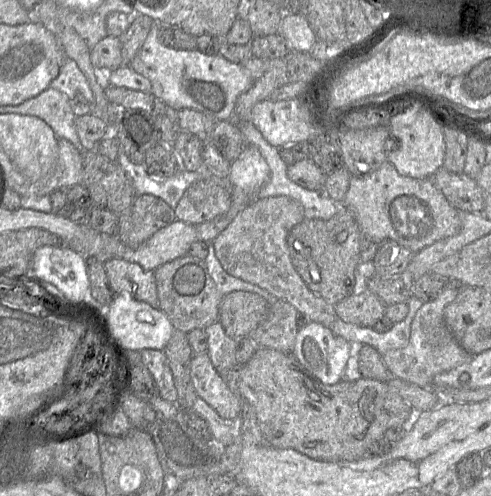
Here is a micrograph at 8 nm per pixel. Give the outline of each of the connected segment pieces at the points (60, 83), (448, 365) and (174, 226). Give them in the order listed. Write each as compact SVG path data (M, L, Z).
M64 58L59 74L50 87L65 93L71 100L93 105L93 91L89 82L77 63L70 58Z
M447 286L436 299L424 303L412 321L408 345L401 349L388 350L383 354L383 361L393 377L420 387L432 388L436 375L470 361L473 355L462 348L444 321L444 309L454 301L457 294L457 289Z
M175 220L135 249L126 246L117 236L102 234L104 255L87 257L96 257L103 262L118 257L135 262L145 270L154 271L169 261L187 255L196 240L196 226Z

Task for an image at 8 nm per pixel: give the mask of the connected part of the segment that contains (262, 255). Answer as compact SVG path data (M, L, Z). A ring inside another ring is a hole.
M289 197L254 199L213 240L214 251L228 274L257 285L278 300L290 303L310 322L330 326L337 319L335 305L328 303L306 286L288 256L287 236L304 219L301 204Z

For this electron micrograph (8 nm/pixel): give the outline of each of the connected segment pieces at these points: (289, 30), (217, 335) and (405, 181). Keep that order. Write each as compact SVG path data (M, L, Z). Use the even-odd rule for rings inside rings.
M302 13L284 14L278 33L287 40L293 52L310 52L318 41Z
M219 322L204 328L204 332L208 343L207 354L218 373L241 367L235 357L236 341L226 334Z
M388 161L367 175L352 176L340 204L354 216L364 237L379 244L395 241L413 253L453 236L461 229L459 210L448 202L431 178L404 176Z

